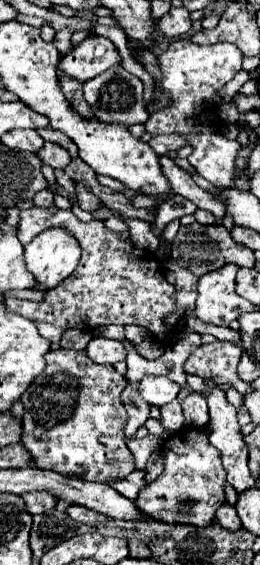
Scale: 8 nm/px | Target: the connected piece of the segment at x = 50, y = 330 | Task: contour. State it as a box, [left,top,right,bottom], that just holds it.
[34,322,62,342]

